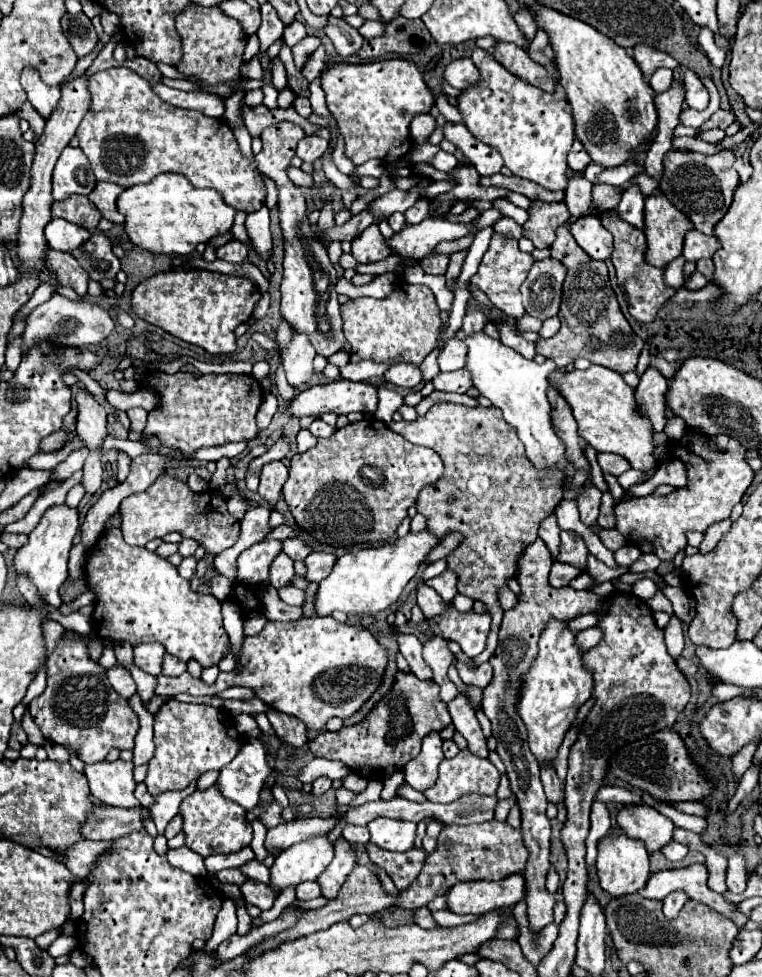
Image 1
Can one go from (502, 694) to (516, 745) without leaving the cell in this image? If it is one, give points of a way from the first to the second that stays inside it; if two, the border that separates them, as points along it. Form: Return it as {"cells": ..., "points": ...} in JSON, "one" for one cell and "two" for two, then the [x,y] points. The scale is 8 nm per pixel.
{"cells":"one","points":[[503,720]]}

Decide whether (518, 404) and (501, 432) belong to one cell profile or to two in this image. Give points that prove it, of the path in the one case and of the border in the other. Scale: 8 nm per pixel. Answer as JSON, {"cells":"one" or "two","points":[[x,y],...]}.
{"cells":"two","points":[[493,406],[498,407],[502,412],[503,418],[517,431],[518,437],[523,443],[526,457],[534,464],[537,470],[541,470]]}

